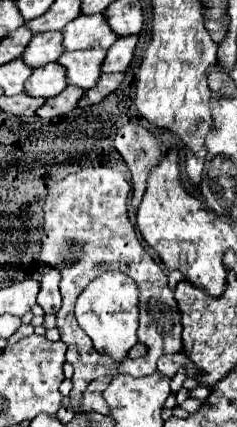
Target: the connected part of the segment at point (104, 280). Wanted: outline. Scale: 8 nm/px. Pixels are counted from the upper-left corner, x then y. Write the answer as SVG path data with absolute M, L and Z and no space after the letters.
M107 270L97 276L77 298L75 318L79 326L91 336L95 350L109 356L115 362L127 358L131 346L137 344L137 326L139 326L139 290L133 278L121 274L121 270Z

